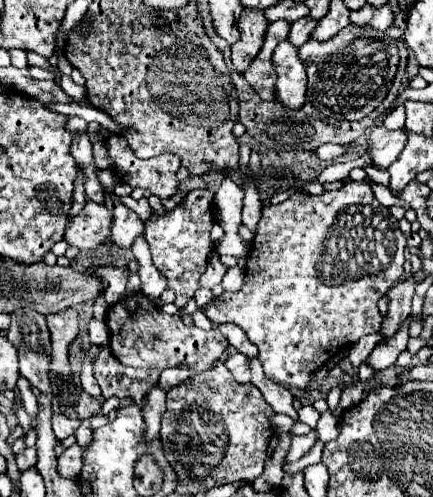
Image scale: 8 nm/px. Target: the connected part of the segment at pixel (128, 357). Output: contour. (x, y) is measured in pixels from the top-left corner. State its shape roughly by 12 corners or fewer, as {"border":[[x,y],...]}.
{"border":[[141,291],[109,305],[113,357],[159,371],[211,369],[229,347]]}

